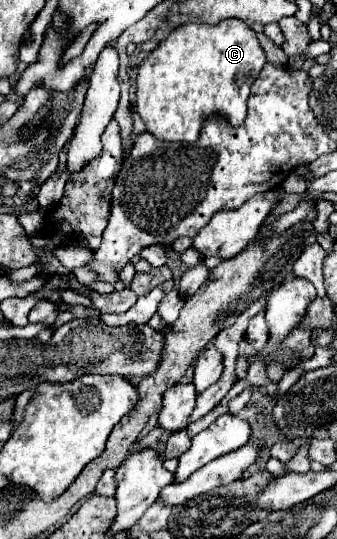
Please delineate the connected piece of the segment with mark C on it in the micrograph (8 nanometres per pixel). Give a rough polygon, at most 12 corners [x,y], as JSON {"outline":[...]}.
{"outline":[[246,22],[178,26],[140,64],[166,142],[240,126],[264,62]]}

